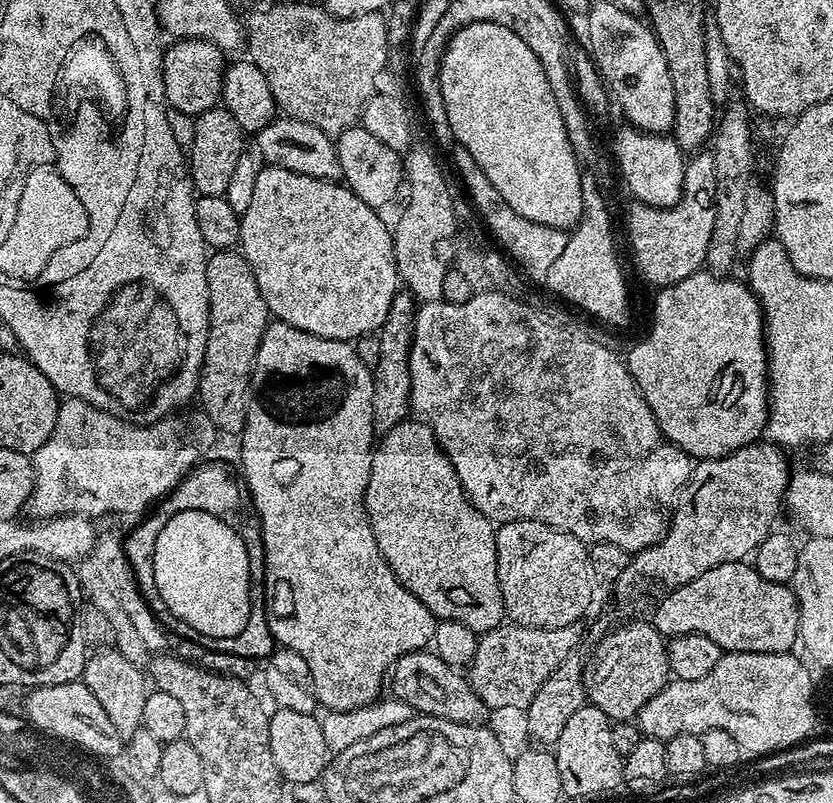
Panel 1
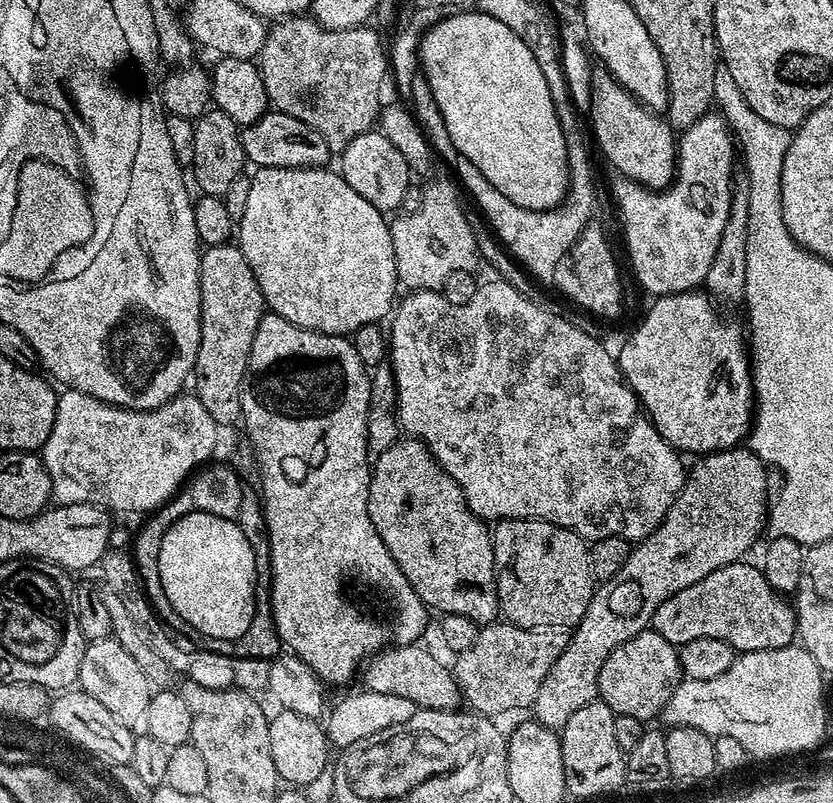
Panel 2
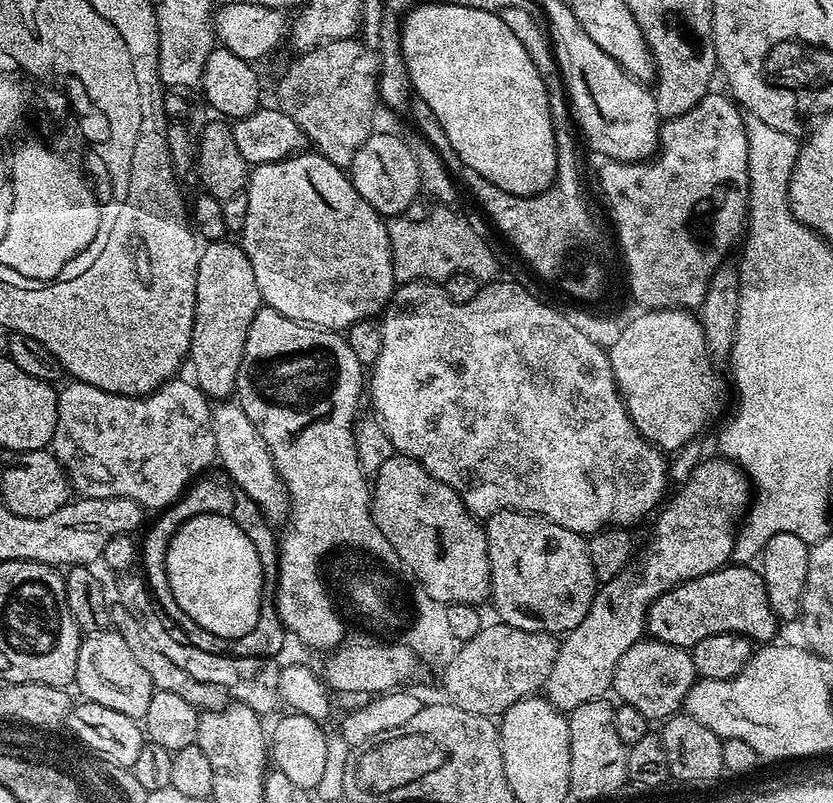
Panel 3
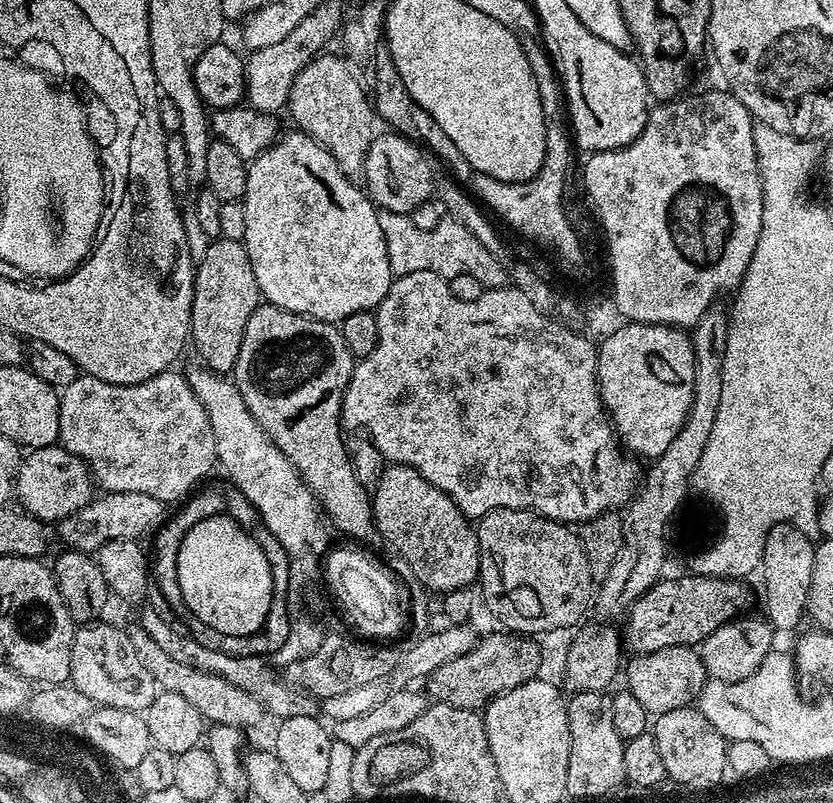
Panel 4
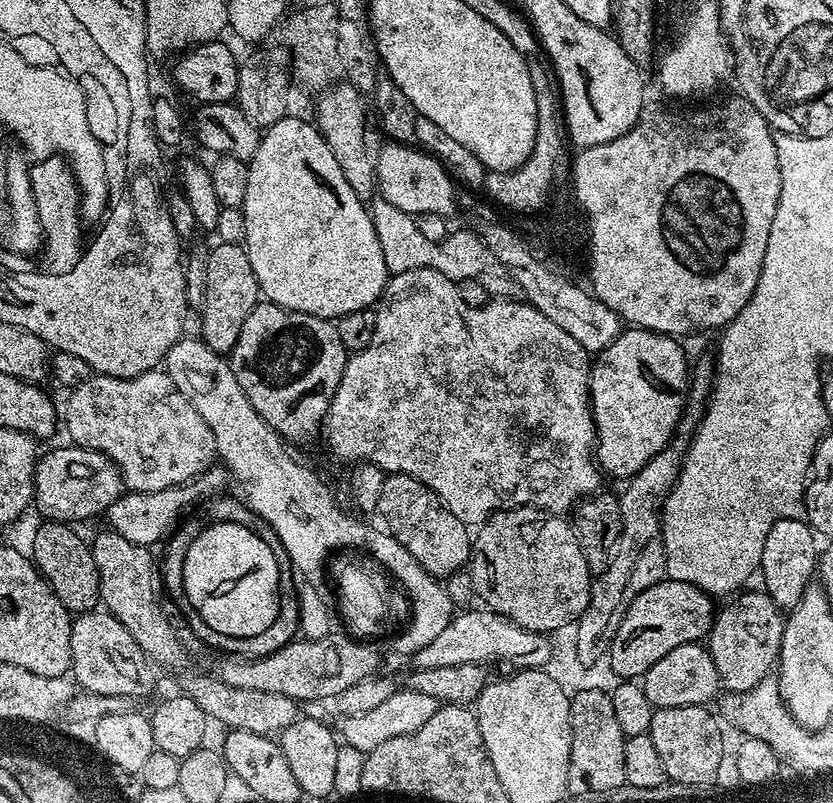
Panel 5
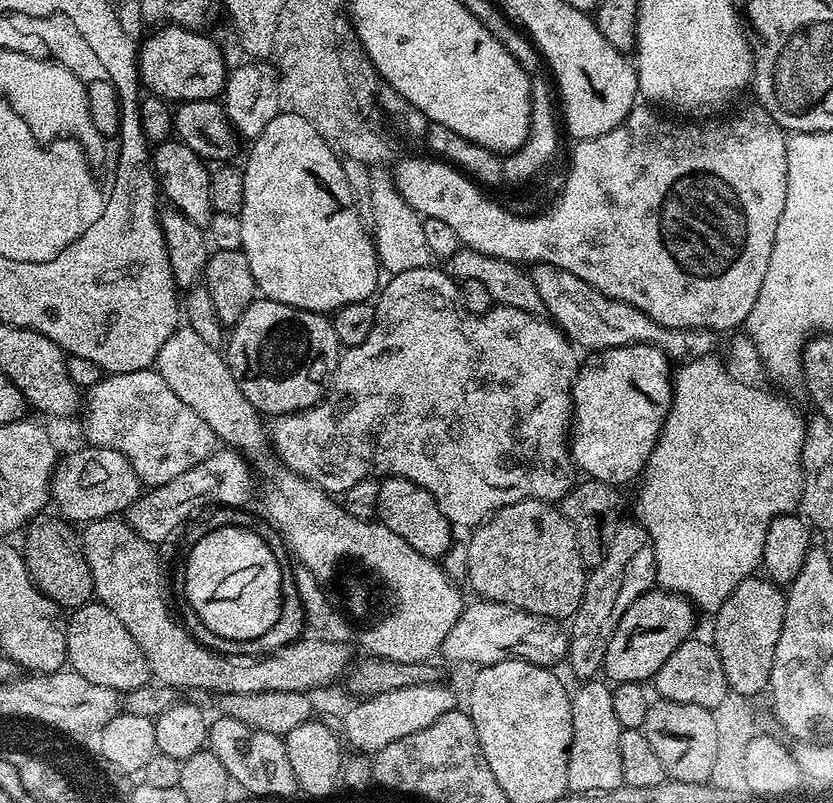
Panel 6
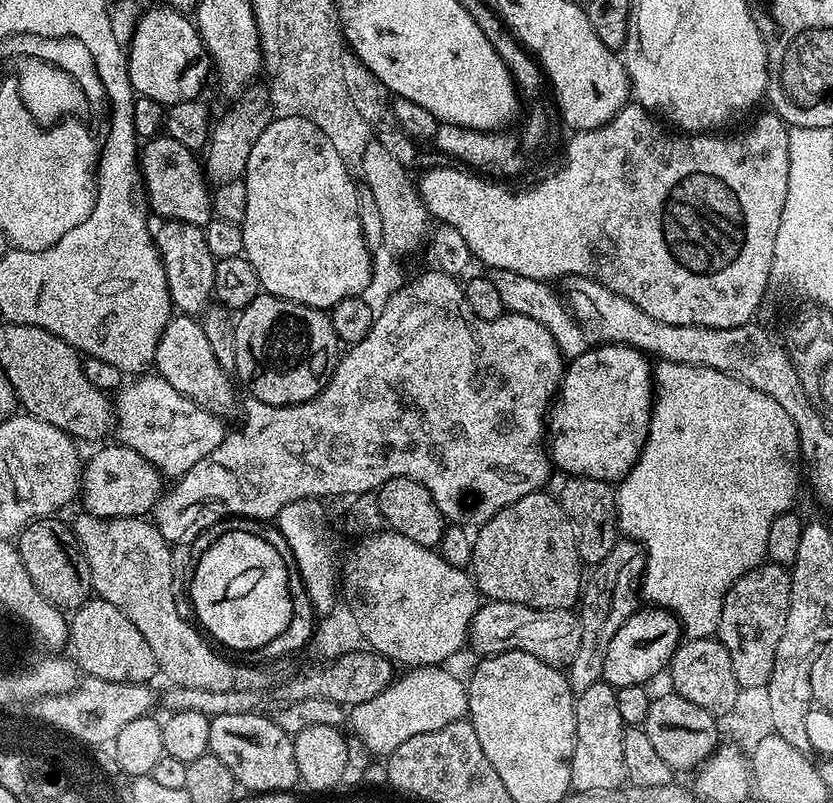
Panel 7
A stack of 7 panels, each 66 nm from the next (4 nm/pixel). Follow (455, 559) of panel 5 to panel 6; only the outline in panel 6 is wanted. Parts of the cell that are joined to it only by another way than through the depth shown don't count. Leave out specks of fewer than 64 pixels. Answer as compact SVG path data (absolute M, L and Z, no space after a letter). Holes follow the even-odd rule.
M389 476L379 481L376 516L379 523L385 524L398 538L410 542L418 554L433 558L442 558L454 542L454 526L438 510L438 502L422 486L410 482L401 476Z

